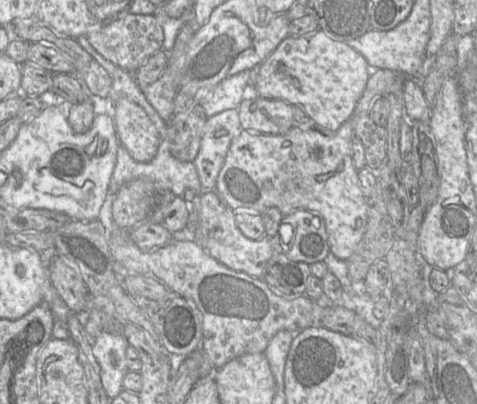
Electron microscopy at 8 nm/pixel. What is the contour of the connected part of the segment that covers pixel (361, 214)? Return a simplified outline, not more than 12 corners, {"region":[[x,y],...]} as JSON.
{"region":[[351,120],[243,129],[215,190],[235,211],[325,220],[347,261],[368,222]]}

